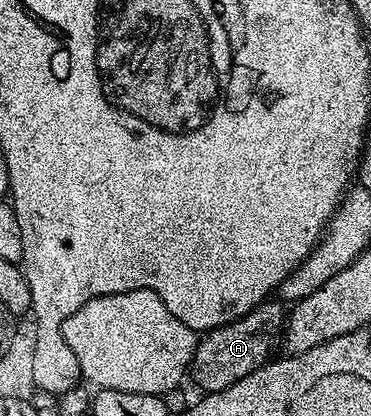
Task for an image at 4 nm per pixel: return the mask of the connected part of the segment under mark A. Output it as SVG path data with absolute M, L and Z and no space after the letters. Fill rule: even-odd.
M276 299L264 301L261 305L255 305L246 315L234 319L217 329L209 329L199 338L194 351L190 381L197 385L201 394L217 393L250 375L256 369L268 364L273 356L272 348L277 348L281 340L286 309L276 302Z

